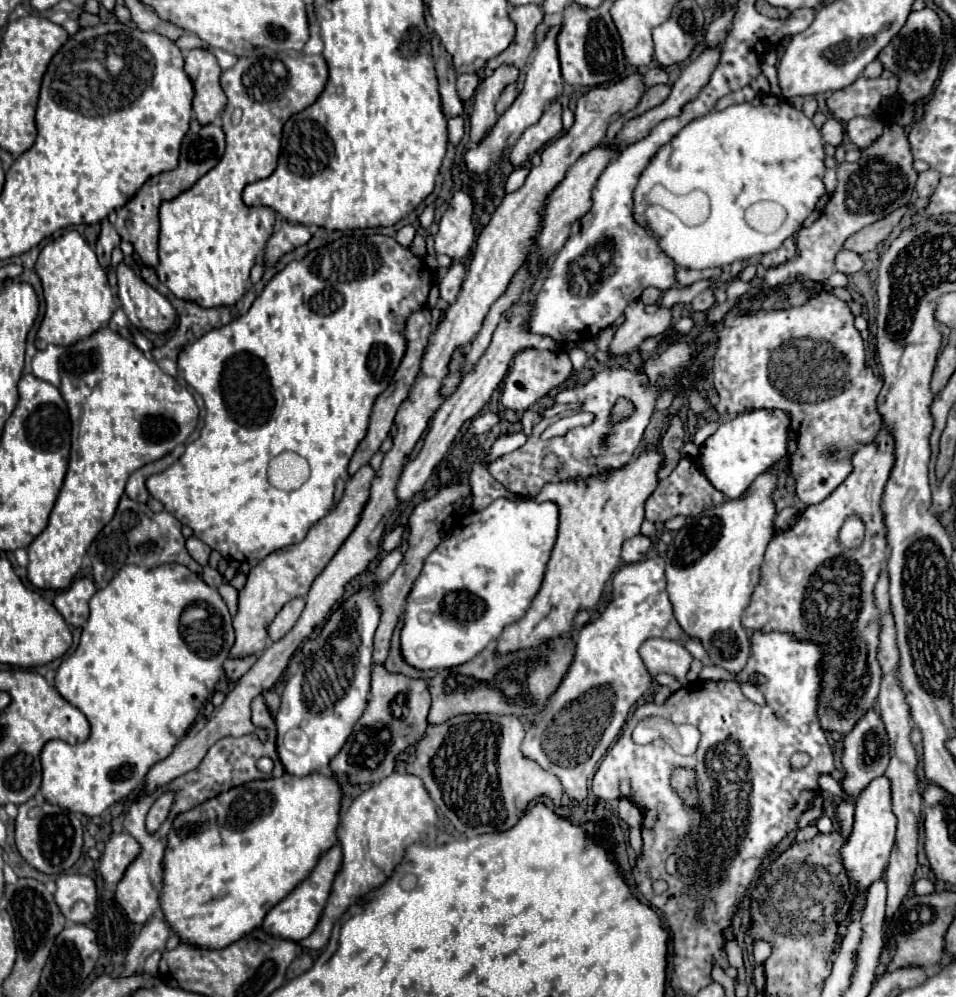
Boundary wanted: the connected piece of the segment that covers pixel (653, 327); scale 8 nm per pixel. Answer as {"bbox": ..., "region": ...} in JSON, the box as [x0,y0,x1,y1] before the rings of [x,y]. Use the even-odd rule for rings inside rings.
{"bbox":[608,299,672,359],"region":[[[640,299],[630,303],[624,315],[626,320],[616,329],[608,349],[612,359],[622,359],[622,357],[630,357],[632,353],[638,353],[640,345],[646,339],[668,331],[672,325],[670,309],[660,307],[654,313],[647,313]]]}

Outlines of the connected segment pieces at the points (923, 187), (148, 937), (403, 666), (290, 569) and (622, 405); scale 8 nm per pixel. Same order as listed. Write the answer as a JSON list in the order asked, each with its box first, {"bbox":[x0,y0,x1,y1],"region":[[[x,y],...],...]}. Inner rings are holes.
[{"bbox":[916,169,940,199],"region":[[[932,169],[920,173],[920,175],[918,175],[918,181],[916,181],[916,191],[918,191],[918,195],[920,195],[922,199],[930,197],[930,195],[934,193],[938,181],[940,181],[940,175],[938,175],[936,171],[932,171]]]},{"bbox":[120,917,170,977],"region":[[[154,917],[152,921],[148,921],[142,927],[140,935],[136,937],[136,941],[132,943],[130,951],[126,953],[124,969],[120,971],[120,977],[136,975],[142,969],[142,965],[144,965],[148,955],[152,955],[154,951],[164,949],[168,935],[170,935],[170,927],[162,921],[162,917]]]},{"bbox":[384,621,428,679],"region":[[[402,621],[398,623],[398,627],[396,627],[396,631],[394,631],[392,647],[390,647],[390,655],[388,655],[386,663],[384,663],[384,667],[386,667],[388,671],[392,671],[392,673],[402,673],[402,675],[408,675],[408,677],[412,677],[412,679],[428,677],[426,673],[422,673],[422,671],[418,671],[418,669],[410,667],[408,663],[404,663],[402,653],[400,653],[400,629],[402,629]]]},{"bbox":[230,465,376,657],"region":[[[364,465],[354,477],[348,479],[340,503],[324,519],[310,527],[304,541],[270,553],[250,571],[248,581],[238,597],[238,615],[232,621],[236,631],[236,643],[230,651],[230,657],[246,657],[252,653],[260,655],[266,649],[266,645],[270,643],[266,629],[276,617],[276,613],[284,607],[284,603],[296,597],[304,597],[308,593],[312,581],[322,573],[322,569],[328,565],[328,561],[334,557],[334,553],[340,549],[340,545],[348,539],[356,523],[360,521],[362,509],[370,497],[370,485],[374,477],[376,471],[370,465]]]},{"bbox":[610,399,634,425],"region":[[[618,399],[610,411],[610,425],[628,419],[634,413],[634,403],[630,399]]]}]

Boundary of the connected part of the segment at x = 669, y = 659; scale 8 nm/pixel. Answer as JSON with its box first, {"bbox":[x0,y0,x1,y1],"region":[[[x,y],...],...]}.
{"bbox":[640,639,692,681],"region":[[[646,639],[640,647],[640,657],[654,677],[658,673],[668,673],[680,681],[692,663],[692,655],[678,641],[668,639]]]}

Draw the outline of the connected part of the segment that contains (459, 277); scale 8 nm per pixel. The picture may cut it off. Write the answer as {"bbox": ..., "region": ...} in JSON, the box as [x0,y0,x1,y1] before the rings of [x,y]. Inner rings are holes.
{"bbox":[440,261,466,305],"region":[[[454,261],[452,267],[444,273],[444,277],[442,277],[442,281],[440,281],[440,297],[444,299],[446,305],[456,303],[456,297],[458,297],[458,293],[460,293],[462,281],[464,281],[464,275],[466,275],[464,265],[458,263],[458,261]]]}

